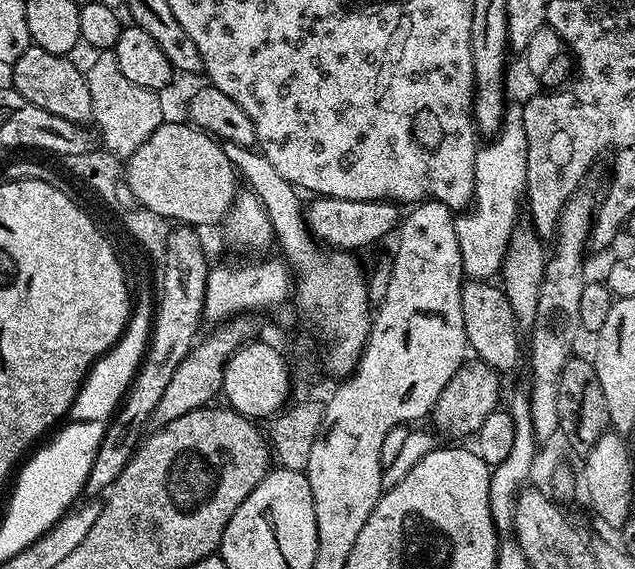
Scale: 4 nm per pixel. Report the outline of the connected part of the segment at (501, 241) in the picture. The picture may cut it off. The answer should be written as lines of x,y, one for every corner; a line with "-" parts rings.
507,107
501,128
493,139
479,147
476,154
473,205
454,221
456,238
460,242
462,270
467,277
486,282
501,273
510,235
520,223
518,207
523,207
526,195
527,158
528,142
524,138
521,107

